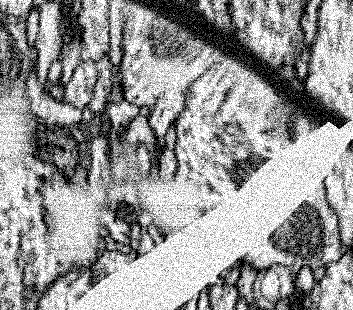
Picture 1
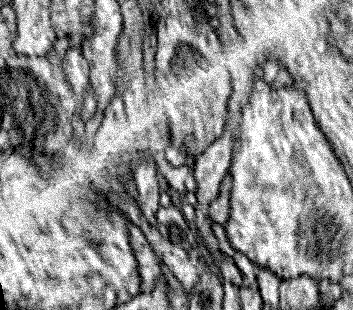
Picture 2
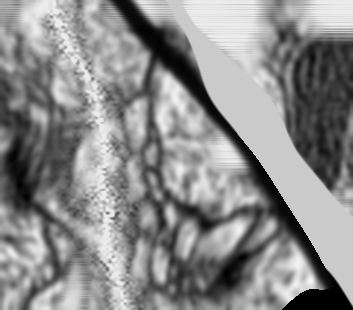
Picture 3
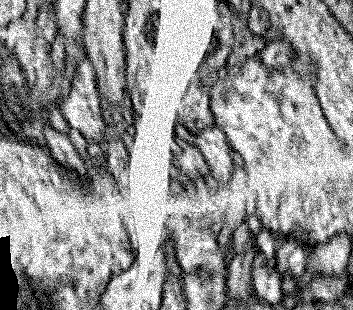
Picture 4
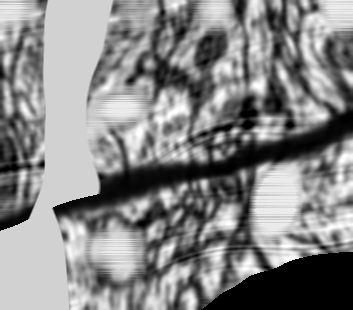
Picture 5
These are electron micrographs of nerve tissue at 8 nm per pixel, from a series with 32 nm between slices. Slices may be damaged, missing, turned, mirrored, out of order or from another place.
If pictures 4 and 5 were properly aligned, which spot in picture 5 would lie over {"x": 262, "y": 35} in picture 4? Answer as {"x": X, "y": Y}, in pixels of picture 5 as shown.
{"x": 161, "y": 61}

